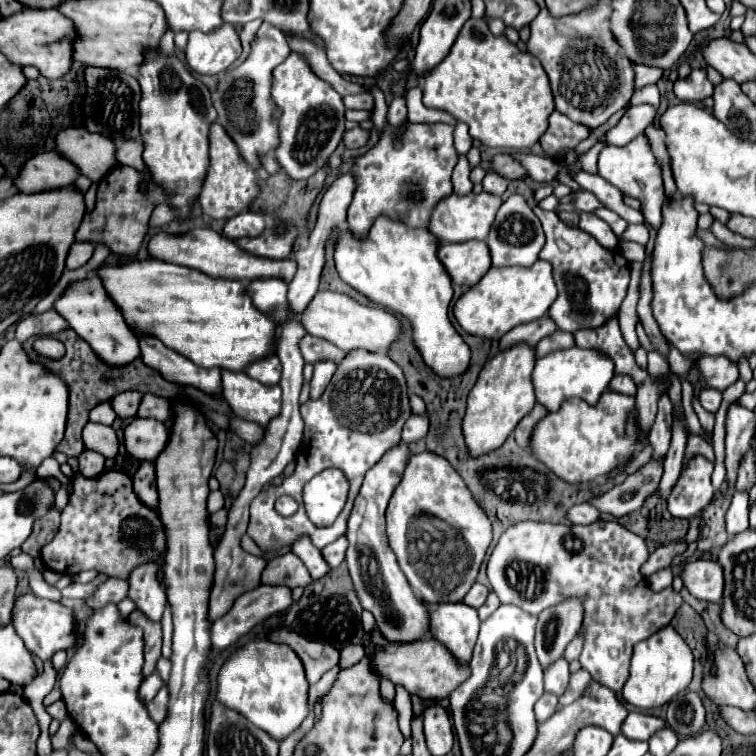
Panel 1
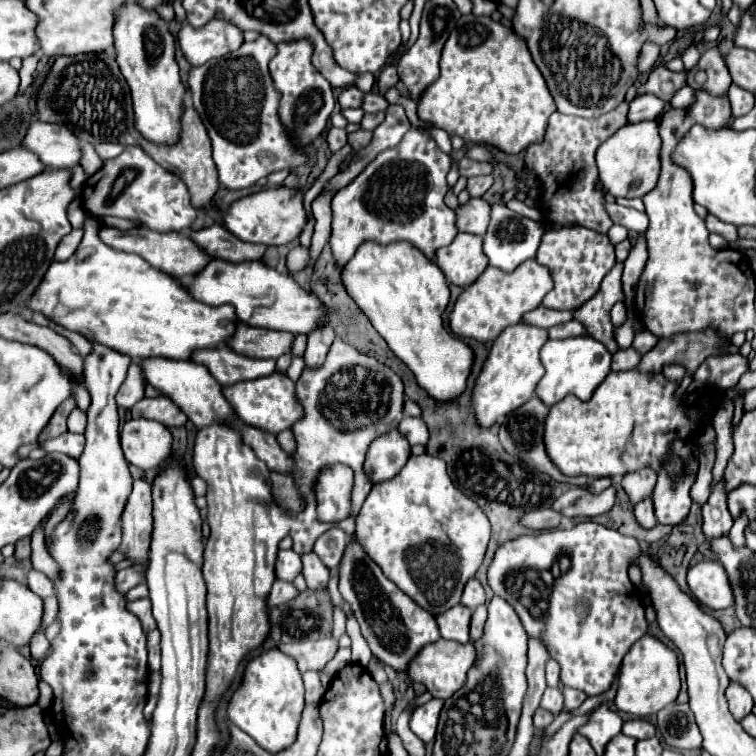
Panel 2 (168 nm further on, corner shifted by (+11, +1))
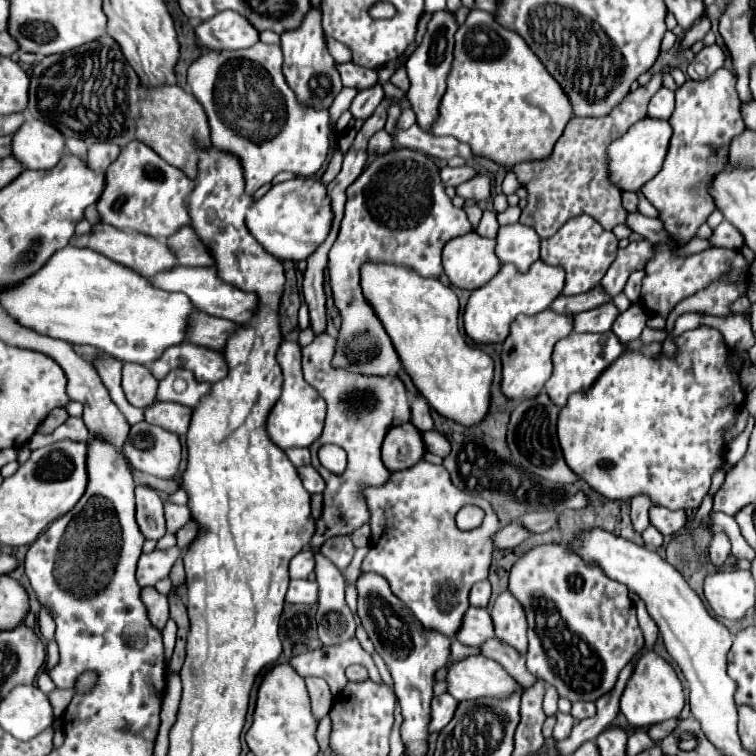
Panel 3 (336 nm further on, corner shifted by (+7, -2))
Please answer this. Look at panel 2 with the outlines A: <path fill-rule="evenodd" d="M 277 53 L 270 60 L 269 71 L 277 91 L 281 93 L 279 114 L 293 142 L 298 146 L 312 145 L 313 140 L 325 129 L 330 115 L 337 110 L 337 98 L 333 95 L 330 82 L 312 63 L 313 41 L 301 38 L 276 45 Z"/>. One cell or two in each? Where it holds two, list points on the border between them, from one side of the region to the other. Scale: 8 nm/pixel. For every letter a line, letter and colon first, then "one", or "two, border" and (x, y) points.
A: one

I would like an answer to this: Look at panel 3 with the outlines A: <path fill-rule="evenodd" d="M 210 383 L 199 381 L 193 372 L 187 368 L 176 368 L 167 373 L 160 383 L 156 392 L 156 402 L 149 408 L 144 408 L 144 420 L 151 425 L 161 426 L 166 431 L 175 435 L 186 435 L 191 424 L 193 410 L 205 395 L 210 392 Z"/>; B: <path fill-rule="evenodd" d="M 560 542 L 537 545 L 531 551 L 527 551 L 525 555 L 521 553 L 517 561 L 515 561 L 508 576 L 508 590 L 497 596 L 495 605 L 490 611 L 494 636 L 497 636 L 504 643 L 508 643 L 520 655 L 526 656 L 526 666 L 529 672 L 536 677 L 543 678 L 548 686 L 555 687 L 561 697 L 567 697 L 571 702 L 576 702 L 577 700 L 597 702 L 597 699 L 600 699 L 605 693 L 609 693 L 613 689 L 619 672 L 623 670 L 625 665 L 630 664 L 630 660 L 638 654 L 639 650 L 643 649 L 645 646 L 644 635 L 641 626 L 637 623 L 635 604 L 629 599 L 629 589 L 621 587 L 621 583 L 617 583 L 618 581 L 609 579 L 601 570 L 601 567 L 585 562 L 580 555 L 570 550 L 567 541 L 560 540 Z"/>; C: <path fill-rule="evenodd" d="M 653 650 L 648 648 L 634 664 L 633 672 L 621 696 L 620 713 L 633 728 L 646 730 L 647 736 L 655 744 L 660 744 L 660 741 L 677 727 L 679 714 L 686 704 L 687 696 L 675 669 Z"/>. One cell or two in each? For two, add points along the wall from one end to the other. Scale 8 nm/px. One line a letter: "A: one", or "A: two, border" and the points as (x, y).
A: two, border (156, 402), (179, 402), (191, 408)
B: two, border (508, 589), (508, 592), (520, 604), (524, 612), (527, 623), (526, 655)
C: two, border (677, 719), (669, 718), (645, 729)

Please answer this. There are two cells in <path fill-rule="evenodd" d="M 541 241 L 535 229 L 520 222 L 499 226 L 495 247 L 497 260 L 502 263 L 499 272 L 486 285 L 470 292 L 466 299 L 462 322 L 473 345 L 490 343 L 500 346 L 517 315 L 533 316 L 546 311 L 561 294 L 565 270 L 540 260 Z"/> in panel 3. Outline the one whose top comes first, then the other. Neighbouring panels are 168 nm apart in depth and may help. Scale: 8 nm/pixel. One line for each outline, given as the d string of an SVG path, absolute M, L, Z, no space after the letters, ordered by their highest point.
M520 222L499 226L495 247L497 260L502 264L512 264L517 268L517 271L525 273L535 261L540 260L541 241L542 239L537 235L535 229Z
M535 261L527 272L520 273L512 264L502 264L499 272L483 287L474 289L467 297L463 313L463 327L471 343L500 346L508 336L508 329L517 315L536 315L546 311L559 297L566 279L565 270L559 266Z

